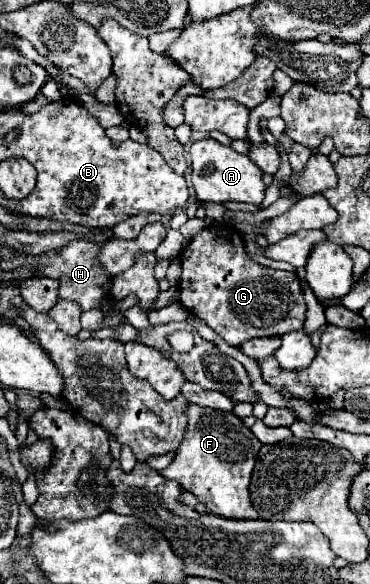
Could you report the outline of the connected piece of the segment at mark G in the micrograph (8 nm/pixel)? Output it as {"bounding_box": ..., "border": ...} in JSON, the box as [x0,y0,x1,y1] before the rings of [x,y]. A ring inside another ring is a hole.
{"bounding_box":[180,224,306,346],"border":[[[210,224],[184,246],[180,262],[180,302],[194,316],[204,320],[230,346],[240,346],[242,342],[252,338],[274,338],[302,330],[306,320],[306,302],[298,276],[294,272],[282,272],[254,262],[244,250],[244,240],[236,228],[230,228],[228,224]]]}

